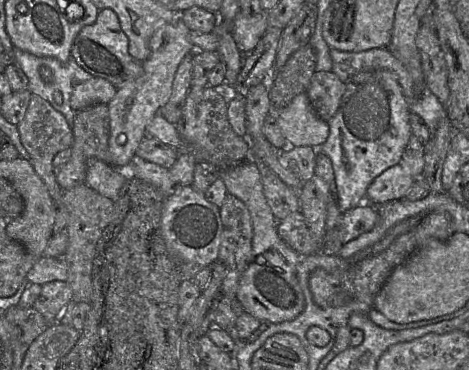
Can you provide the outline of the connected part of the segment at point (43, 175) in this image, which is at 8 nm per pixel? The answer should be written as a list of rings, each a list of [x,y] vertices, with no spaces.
[[[31,91],[31,93],[30,103],[24,118],[18,125],[21,144],[28,152],[34,170],[46,185],[54,203],[59,204],[63,190],[56,180],[53,159],[58,152],[72,147],[74,142],[73,129],[62,113],[35,92]]]

